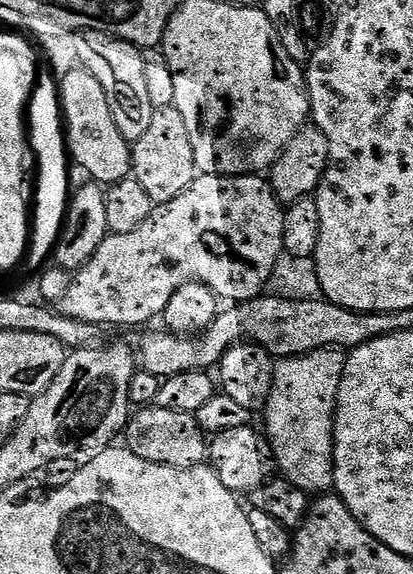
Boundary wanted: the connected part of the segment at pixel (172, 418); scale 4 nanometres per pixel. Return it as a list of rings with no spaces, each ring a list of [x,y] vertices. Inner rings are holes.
[[[153,405],[143,406],[131,414],[124,428],[124,445],[136,453],[136,457],[144,457],[144,461],[176,469],[201,467],[208,459],[208,436],[200,429],[193,415],[175,413],[173,409],[160,409]]]

